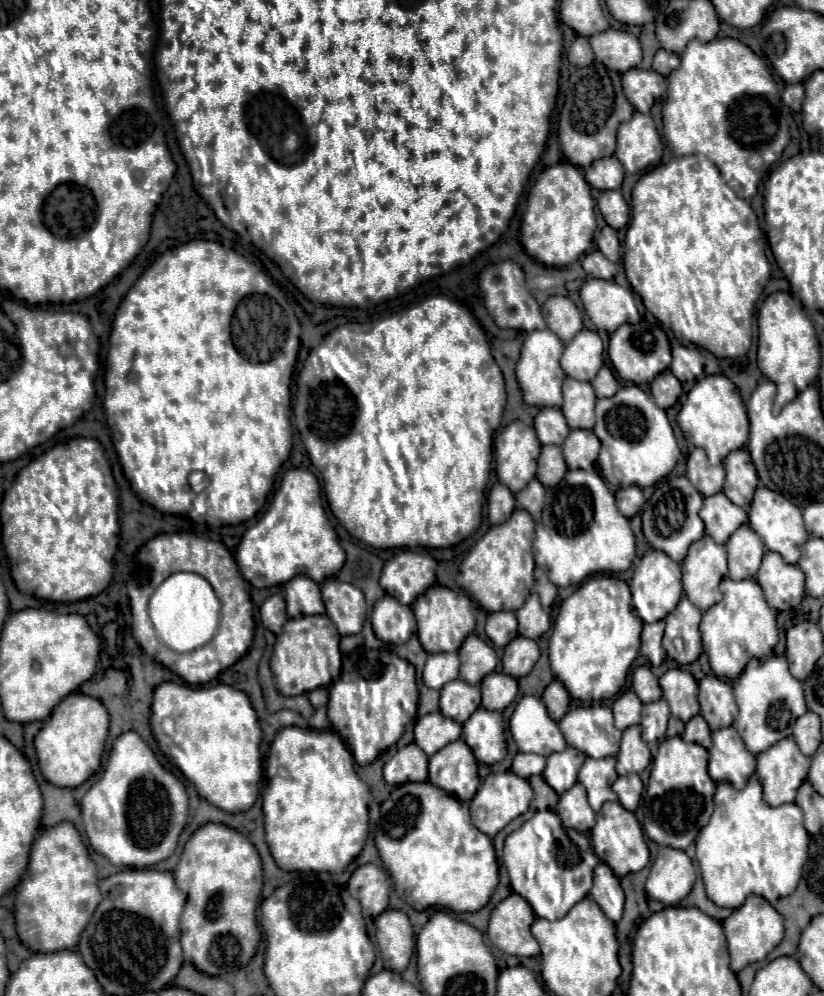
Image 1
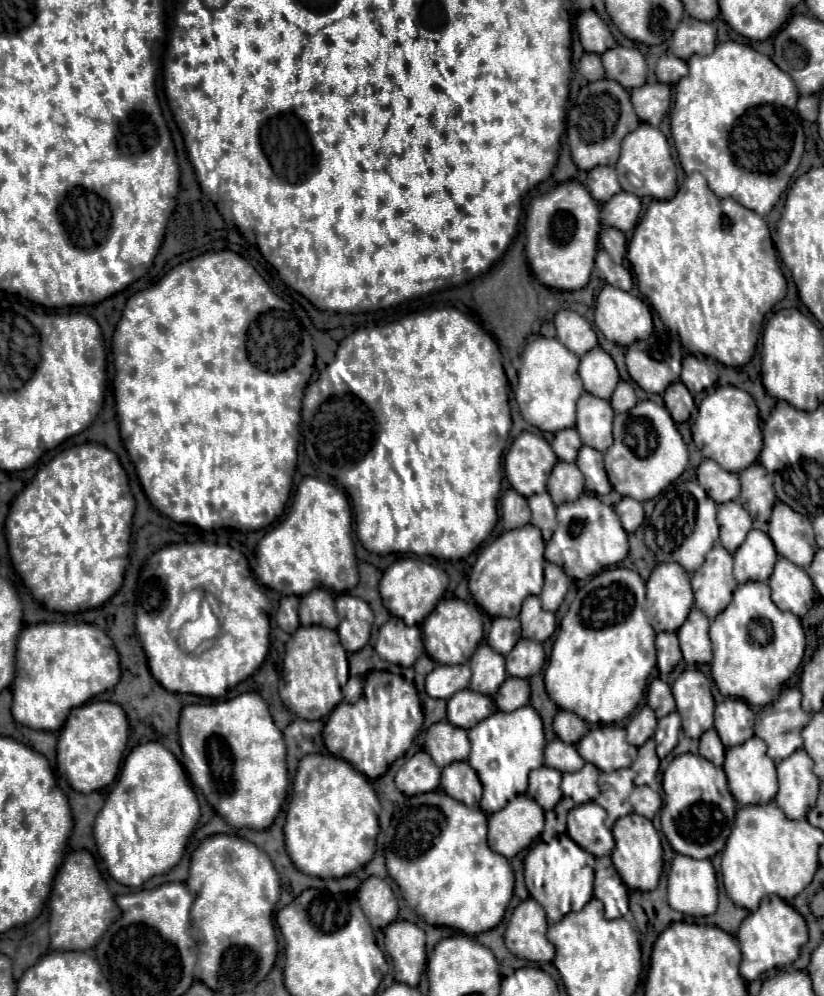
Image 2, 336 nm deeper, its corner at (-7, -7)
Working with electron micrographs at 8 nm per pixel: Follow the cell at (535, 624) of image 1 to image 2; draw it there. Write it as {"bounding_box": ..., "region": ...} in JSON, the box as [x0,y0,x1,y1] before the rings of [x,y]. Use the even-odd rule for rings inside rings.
{"bounding_box":[520,595,556,641],"region":[[[530,595],[520,611],[520,623],[522,623],[522,637],[534,639],[534,641],[546,641],[556,631],[556,619],[554,613],[546,611],[536,595]]]}

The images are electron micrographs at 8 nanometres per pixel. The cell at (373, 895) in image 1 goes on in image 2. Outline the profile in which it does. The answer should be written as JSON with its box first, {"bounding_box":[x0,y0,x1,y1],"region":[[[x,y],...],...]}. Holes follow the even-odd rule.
{"bounding_box":[358,877,398,929],"region":[[[368,877],[358,889],[358,903],[374,929],[384,929],[398,917],[398,901],[380,877]]]}

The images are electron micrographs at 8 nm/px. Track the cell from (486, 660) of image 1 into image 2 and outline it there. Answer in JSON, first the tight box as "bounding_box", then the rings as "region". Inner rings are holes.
{"bounding_box":[470,643,506,695],"region":[[[482,643],[472,655],[470,669],[472,669],[470,689],[484,695],[494,695],[500,689],[500,683],[504,683],[506,679],[504,657],[492,651],[492,647],[488,647],[486,643]]]}

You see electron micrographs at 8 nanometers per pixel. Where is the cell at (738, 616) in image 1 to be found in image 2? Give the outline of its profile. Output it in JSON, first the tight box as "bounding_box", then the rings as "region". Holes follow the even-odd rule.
{"bounding_box":[710,583,806,707],"region":[[[742,583],[734,591],[730,605],[732,607],[726,607],[710,623],[713,646],[711,676],[724,697],[738,697],[754,707],[770,705],[802,663],[806,635],[800,619],[790,611],[780,611],[772,603],[766,583]],[[748,621],[754,625],[752,635],[746,627],[738,627]]]}

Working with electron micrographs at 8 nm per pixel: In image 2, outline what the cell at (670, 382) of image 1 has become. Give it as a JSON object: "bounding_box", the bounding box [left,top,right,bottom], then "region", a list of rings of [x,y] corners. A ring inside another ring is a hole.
{"bounding_box":[664,381,694,423],"region":[[[680,381],[672,383],[666,389],[664,403],[666,403],[666,409],[670,411],[672,419],[676,419],[676,423],[688,421],[694,411],[694,399],[692,399],[690,391],[684,387],[684,383],[680,383]]]}

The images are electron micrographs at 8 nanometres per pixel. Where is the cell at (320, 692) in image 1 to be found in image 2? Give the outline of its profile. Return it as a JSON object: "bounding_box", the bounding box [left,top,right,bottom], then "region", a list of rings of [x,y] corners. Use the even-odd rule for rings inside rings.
{"bounding_box":[344,677,362,703],"region":[[[350,677],[346,687],[344,687],[344,701],[346,703],[356,703],[362,695],[362,677]]]}

